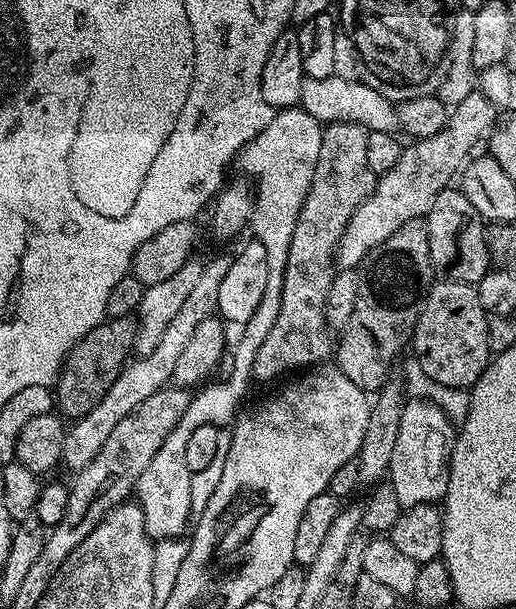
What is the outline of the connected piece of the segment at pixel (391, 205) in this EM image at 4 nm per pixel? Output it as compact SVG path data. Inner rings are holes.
M474 91L463 99L450 112L449 124L435 135L422 137L406 144L401 150L399 163L391 167L391 171L380 174L377 186L351 215L345 234L337 247L335 261L341 269L357 269L364 262L366 255L379 243L391 239L403 223L420 221L431 211L431 203L435 203L435 195L439 191L450 188L449 181L460 174L463 166L470 160L477 140L488 138L494 125L497 124L499 109L489 101L487 95Z

